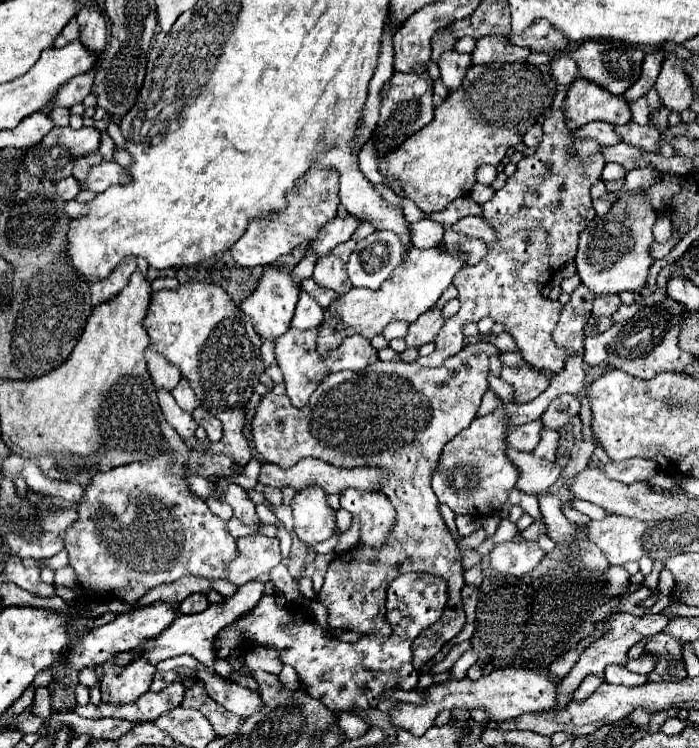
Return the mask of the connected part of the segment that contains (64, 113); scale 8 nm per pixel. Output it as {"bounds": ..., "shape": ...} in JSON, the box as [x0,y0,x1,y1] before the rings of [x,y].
{"bounds":[48,105,70,127],"shape":[[[54,105],[50,111],[48,111],[48,117],[52,119],[52,123],[56,127],[66,127],[68,125],[68,119],[70,119],[70,109],[68,107],[58,107]]]}

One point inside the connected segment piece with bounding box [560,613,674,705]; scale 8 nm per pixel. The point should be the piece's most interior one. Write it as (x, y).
(623, 630)

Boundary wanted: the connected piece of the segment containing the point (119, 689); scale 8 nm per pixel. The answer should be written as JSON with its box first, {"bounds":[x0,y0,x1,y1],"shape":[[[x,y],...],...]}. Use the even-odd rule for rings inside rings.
{"bounds":[100,655,156,703],"shape":[[[112,655],[100,667],[104,671],[100,691],[102,701],[106,703],[134,703],[150,689],[152,677],[156,673],[156,667],[150,661],[144,661],[144,657],[136,657],[120,669],[116,665],[116,655]]]}

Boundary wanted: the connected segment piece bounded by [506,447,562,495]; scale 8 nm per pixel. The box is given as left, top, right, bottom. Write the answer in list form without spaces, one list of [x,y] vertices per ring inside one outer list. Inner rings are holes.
[[[508,447],[506,457],[516,465],[520,473],[516,487],[522,493],[528,495],[546,493],[562,477],[562,467],[556,461],[536,457],[534,453],[524,453]]]

